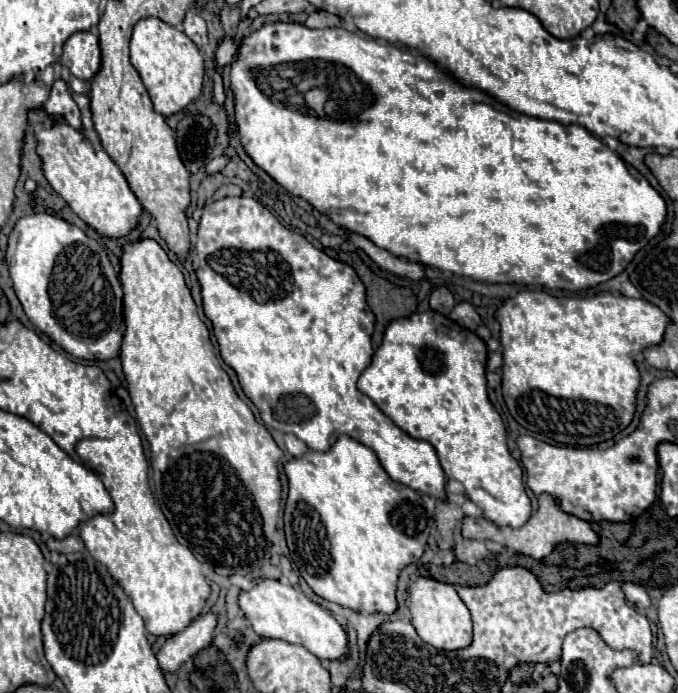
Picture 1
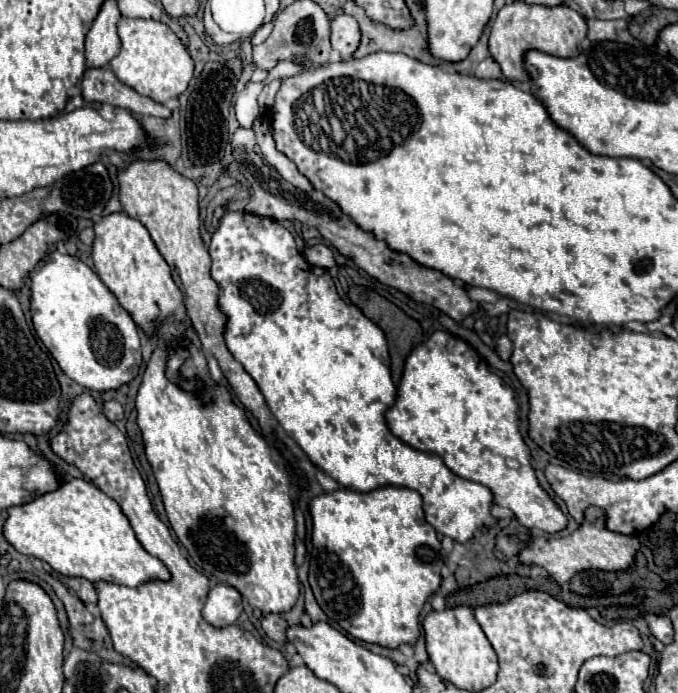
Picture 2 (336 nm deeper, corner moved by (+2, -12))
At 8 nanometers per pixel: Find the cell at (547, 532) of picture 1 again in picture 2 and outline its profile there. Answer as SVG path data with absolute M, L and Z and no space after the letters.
M590 506L586 510L586 518L580 524L576 532L564 538L530 538L532 548L524 548L520 552L520 562L522 564L536 564L546 568L552 578L560 584L566 586L574 574L582 570L628 570L634 564L636 552L640 548L640 540L636 536L624 536L618 532L612 532L606 528L606 512L602 508Z

